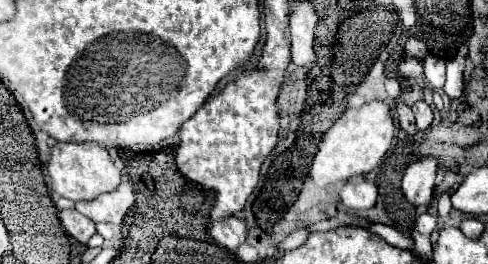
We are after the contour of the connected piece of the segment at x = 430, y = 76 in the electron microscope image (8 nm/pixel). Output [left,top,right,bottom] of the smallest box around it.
[424,54,446,88]

